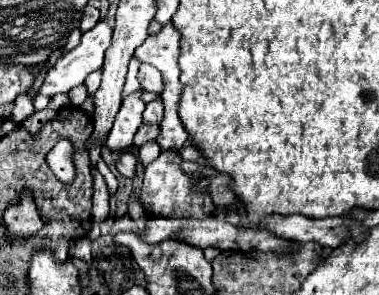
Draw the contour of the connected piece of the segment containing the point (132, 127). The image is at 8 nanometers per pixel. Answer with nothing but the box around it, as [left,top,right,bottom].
[107,91,145,151]

